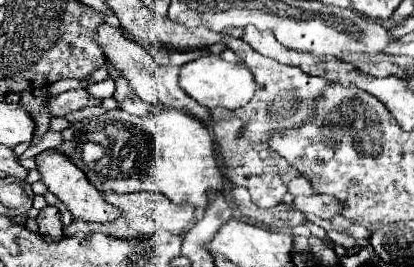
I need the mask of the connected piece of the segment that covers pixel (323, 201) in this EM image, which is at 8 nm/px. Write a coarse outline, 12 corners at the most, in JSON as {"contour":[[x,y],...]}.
{"contour":[[330,195],[296,197],[302,213],[332,219],[342,211],[342,203]]}

